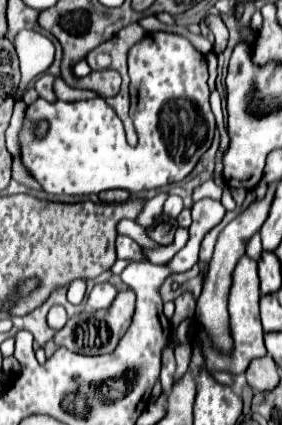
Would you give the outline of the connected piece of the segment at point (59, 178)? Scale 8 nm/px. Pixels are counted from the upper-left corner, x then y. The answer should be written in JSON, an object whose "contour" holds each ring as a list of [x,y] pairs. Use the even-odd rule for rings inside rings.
{"contour":[[[150,32],[128,52],[128,74],[130,74],[130,100],[132,100],[132,122],[138,134],[138,144],[132,148],[126,142],[122,122],[104,98],[80,100],[80,102],[48,102],[38,98],[26,108],[26,120],[20,130],[20,154],[28,172],[40,182],[48,194],[98,194],[108,188],[126,188],[130,192],[152,190],[170,182],[184,180],[200,156],[210,148],[216,122],[210,110],[208,90],[208,66],[206,58],[188,42],[188,38],[170,32]],[[32,116],[42,116],[48,122],[48,130],[42,138],[32,136]]]}

